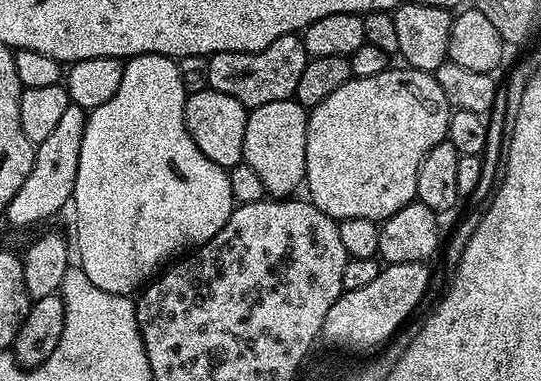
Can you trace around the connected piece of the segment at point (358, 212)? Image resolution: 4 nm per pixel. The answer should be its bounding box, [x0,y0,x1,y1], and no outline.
[304,65,453,221]

